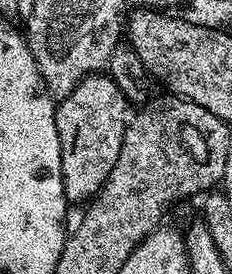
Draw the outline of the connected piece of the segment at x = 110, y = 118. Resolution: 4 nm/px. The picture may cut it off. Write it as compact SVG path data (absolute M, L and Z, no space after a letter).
M106 74L87 76L70 94L58 101L55 121L61 142L61 178L68 201L90 201L103 188L109 174L113 174L113 166L117 166L117 154L121 154L121 142L125 138L128 119L129 105L125 94L117 90L117 82L113 82Z

